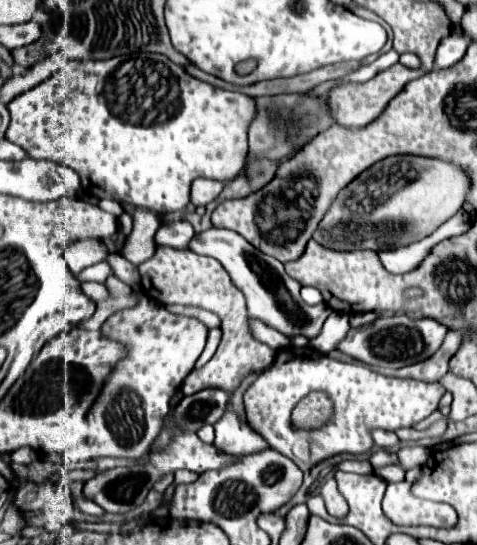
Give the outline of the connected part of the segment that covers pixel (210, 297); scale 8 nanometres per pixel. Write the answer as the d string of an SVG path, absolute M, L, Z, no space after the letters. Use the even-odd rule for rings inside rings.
M160 246L156 254L142 262L138 267L142 276L142 288L148 292L150 298L158 300L160 304L184 304L184 306L200 306L220 316L222 320L222 342L212 356L210 362L202 368L194 368L182 382L184 394L196 394L198 390L206 388L222 388L232 394L238 384L250 372L264 372L266 360L274 358L272 348L258 342L252 332L248 330L248 310L246 299L238 288L232 288L232 280L222 268L222 264L214 258L198 256L190 250L174 250Z

